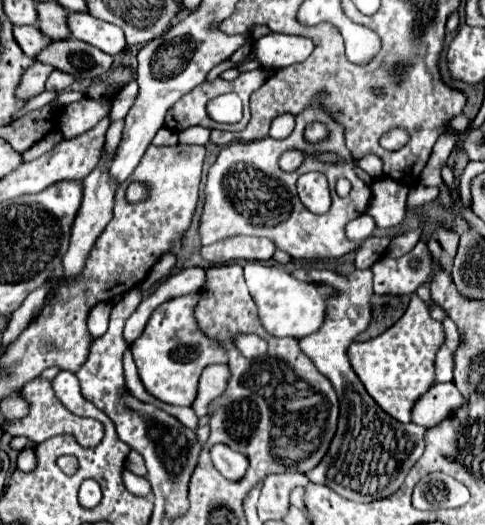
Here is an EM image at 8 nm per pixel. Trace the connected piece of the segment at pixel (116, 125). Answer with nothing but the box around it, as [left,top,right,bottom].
[105,120,124,155]

